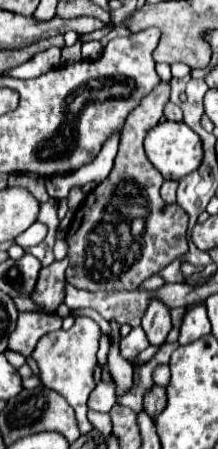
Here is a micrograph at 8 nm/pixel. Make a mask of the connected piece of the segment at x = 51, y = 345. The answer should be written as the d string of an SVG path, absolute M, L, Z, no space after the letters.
M79 316L75 318L75 324L68 330L60 329L45 334L45 338L41 338L41 342L35 346L31 354L41 370L43 386L59 392L73 406L77 422L87 420L87 398L89 398L89 392L95 388L93 372L97 366L95 354L99 348L99 336L101 336L101 328L97 326L97 322L93 322L91 318Z

